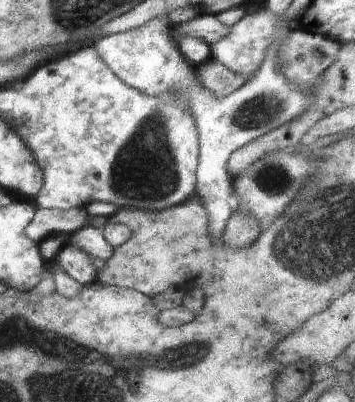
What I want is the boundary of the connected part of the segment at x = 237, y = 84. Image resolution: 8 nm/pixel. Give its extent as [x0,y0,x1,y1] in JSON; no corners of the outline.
[196,59,248,99]

